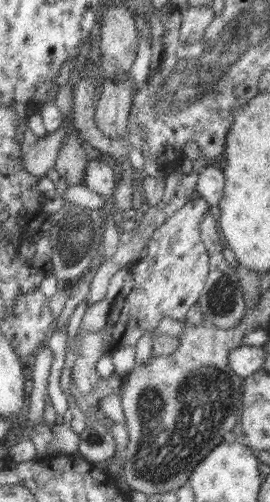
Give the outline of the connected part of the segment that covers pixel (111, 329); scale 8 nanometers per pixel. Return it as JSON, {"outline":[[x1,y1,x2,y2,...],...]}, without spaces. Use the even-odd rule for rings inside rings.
{"outline":[[196,195,155,228,145,246,146,256,133,264,122,282,122,289,112,301,106,324,98,332,92,333,84,328,78,331,77,359,71,378,82,395,90,394,102,378,96,371,96,363,102,356,113,357,115,352,128,345,136,348,136,342,145,332,156,332,163,316,185,321,187,312,200,298,209,274,208,252,200,230,200,223,209,207]]}

